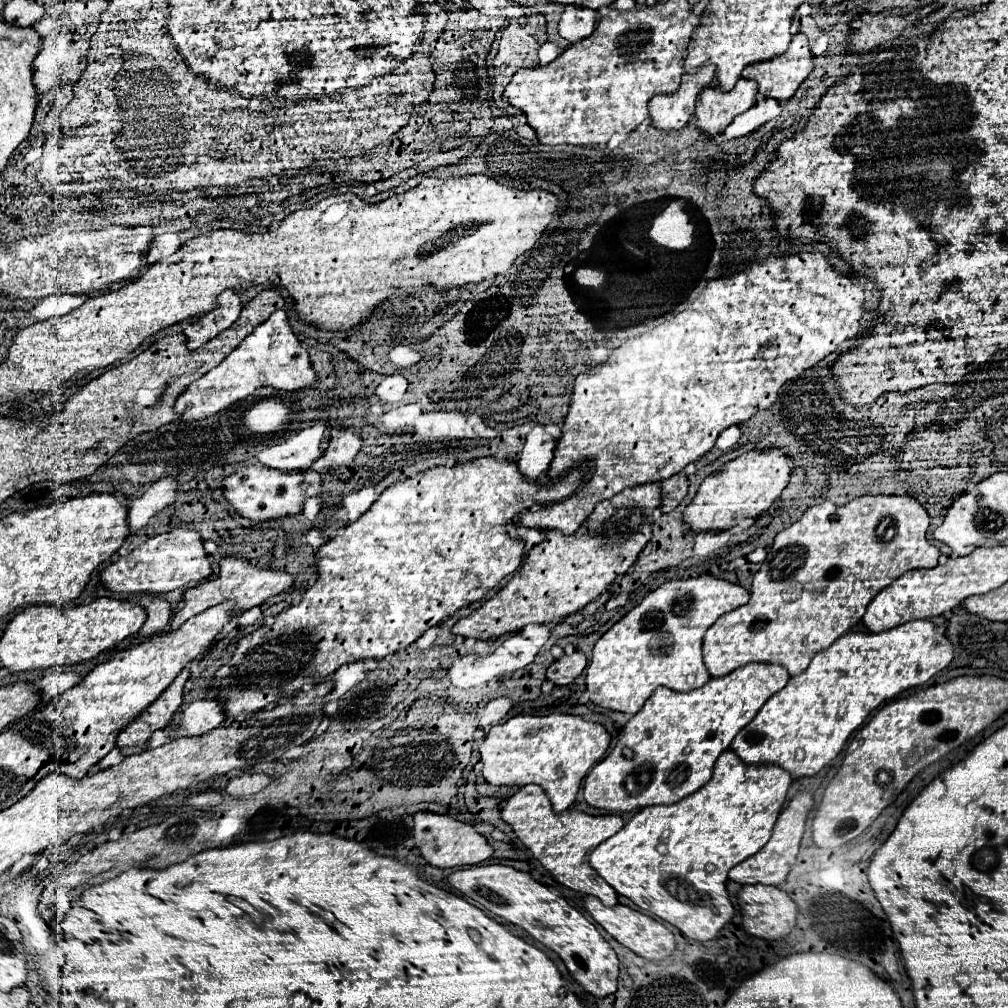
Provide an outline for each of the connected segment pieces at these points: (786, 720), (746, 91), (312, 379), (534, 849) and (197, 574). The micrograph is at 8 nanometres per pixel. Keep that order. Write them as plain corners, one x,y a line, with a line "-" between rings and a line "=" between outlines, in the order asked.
909,621
883,633
849,631
831,647
815,653
809,667
801,675
791,677
789,683
761,707
757,717
735,735
731,749
749,765
773,763
787,769
795,779
815,775
841,753
849,735
861,727
865,717
869,717
879,705
895,699
905,689
923,685
935,673
945,669
951,659
953,645
945,635
935,631
931,621
=
739,79
735,89
729,93
721,91
719,87
707,87
697,97
695,107
695,125
705,135
719,135
725,127
739,115
745,113
755,105
757,97
757,83
=
275,311
261,327
257,327
227,359
213,367
207,375
193,381
187,391
175,401
175,411
181,413
183,421
191,419
205,419
221,409
233,405
239,399
245,399
259,387
273,387
273,389
289,392
299,391
305,387
313,387
317,383
317,373
311,365
307,347
301,345
295,333
289,327
287,311
=
525,785
513,797
509,797
501,809
501,819
509,823
521,843
535,855
535,859
565,887
595,895
605,905
617,905
617,893
597,877
589,863
585,863
591,851
613,837
621,827
623,819
617,815
587,815
577,809
567,809
563,813
555,813
551,809
551,801
539,785
=
173,529
163,535
147,539
143,545
133,549
127,557
119,557
117,563
111,563
109,569
101,573
101,581
109,591
117,593
167,593
183,587
187,583
197,583
207,579
213,573
209,557
203,549
203,539
193,529

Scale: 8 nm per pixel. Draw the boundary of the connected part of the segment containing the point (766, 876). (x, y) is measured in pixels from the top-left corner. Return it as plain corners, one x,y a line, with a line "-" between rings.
797,793
789,801
787,809
783,809
781,815
777,817
777,823
773,827
769,843
761,851
757,851
749,859
745,859
737,867
733,867
729,871
729,879
737,881
741,885
745,885
745,883
751,883
751,885
755,885
755,883
761,883
761,885
781,885
781,883
785,883
787,873
791,871
791,867
795,863
797,851
799,851
799,841
801,841
803,831
805,831
805,819
807,819
807,813
811,811
811,807
813,807
811,793

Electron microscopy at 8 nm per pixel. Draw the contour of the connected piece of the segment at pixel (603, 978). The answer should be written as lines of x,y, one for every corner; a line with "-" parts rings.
481,865
451,873
449,883
483,909
523,927
533,939
555,951
573,979
593,997
603,999
617,991
619,959
613,947
601,937
589,919
573,909
561,895
555,895
545,885
537,883
529,873
505,865

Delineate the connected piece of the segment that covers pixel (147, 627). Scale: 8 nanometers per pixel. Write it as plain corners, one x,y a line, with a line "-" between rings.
153,597
149,603
147,603
147,621
145,625
141,627
139,635
141,637
151,637
151,635
157,635
165,629
165,625
169,623
169,617
171,617
171,605
165,601
165,599
159,599
159,597

